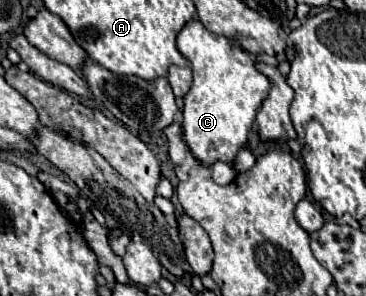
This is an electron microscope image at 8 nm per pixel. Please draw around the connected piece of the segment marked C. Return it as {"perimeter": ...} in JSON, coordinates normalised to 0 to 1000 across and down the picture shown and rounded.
{"perimeter":[[[522,64],[489,105],[484,166],[516,199],[527,233],[527,287],[505,321],[500,361],[500,470],[555,557],[571,564],[587,544],[631,551],[669,490],[740,280],[697,233],[691,193],[653,145],[566,105],[544,64]]]}

